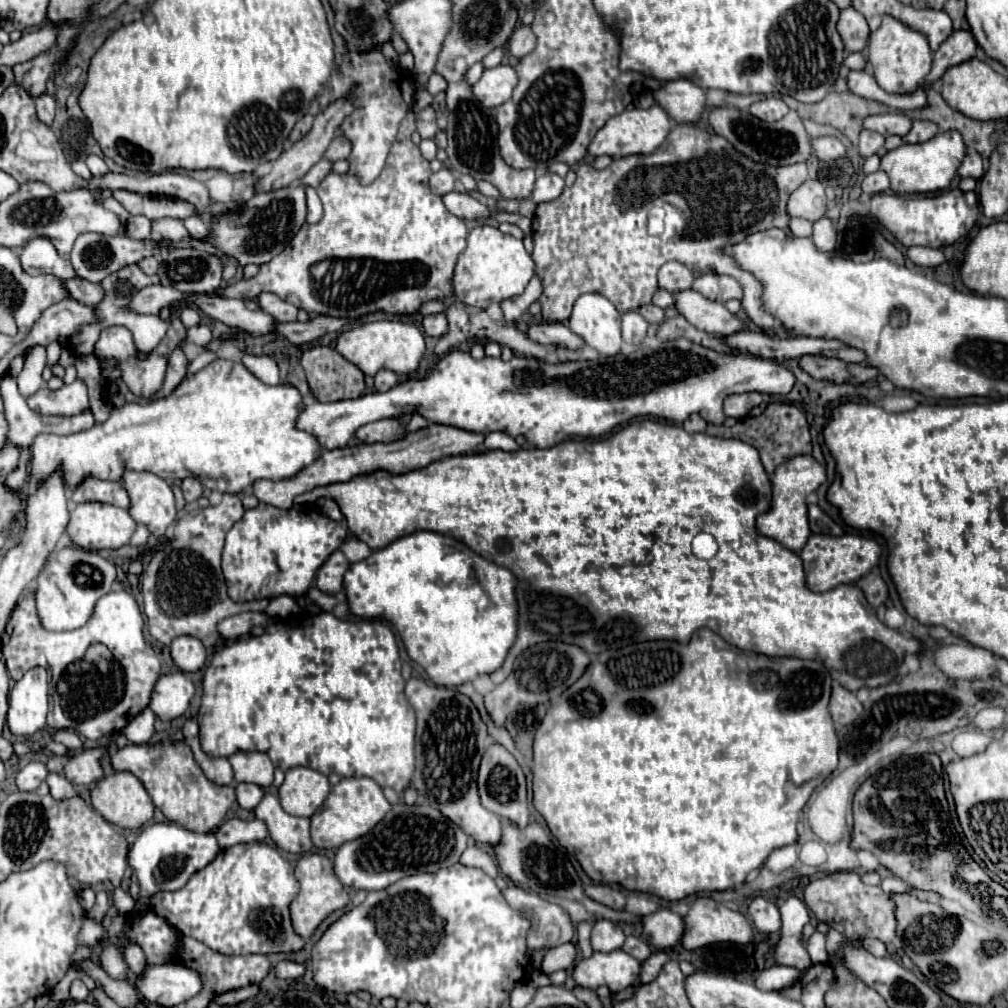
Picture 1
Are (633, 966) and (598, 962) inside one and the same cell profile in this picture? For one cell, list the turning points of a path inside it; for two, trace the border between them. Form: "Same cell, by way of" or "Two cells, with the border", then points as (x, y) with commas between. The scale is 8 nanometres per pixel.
Same cell, by way of (626, 963)

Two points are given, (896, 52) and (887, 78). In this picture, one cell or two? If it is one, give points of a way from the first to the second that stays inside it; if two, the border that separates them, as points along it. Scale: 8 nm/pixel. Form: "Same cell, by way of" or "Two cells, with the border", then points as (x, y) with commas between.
Same cell, by way of (891, 65)

